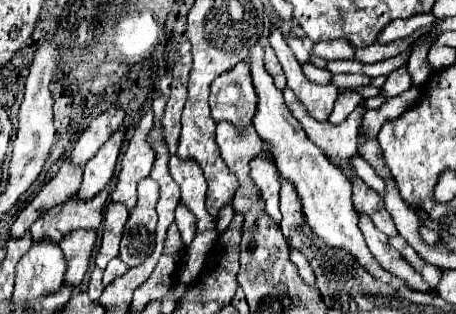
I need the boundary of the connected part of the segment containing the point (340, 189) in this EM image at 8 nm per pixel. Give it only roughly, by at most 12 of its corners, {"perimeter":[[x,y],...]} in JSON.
{"perimeter":[[264,69],[254,129],[296,185],[308,223],[374,277],[404,285],[372,259],[348,179],[308,139]]}

